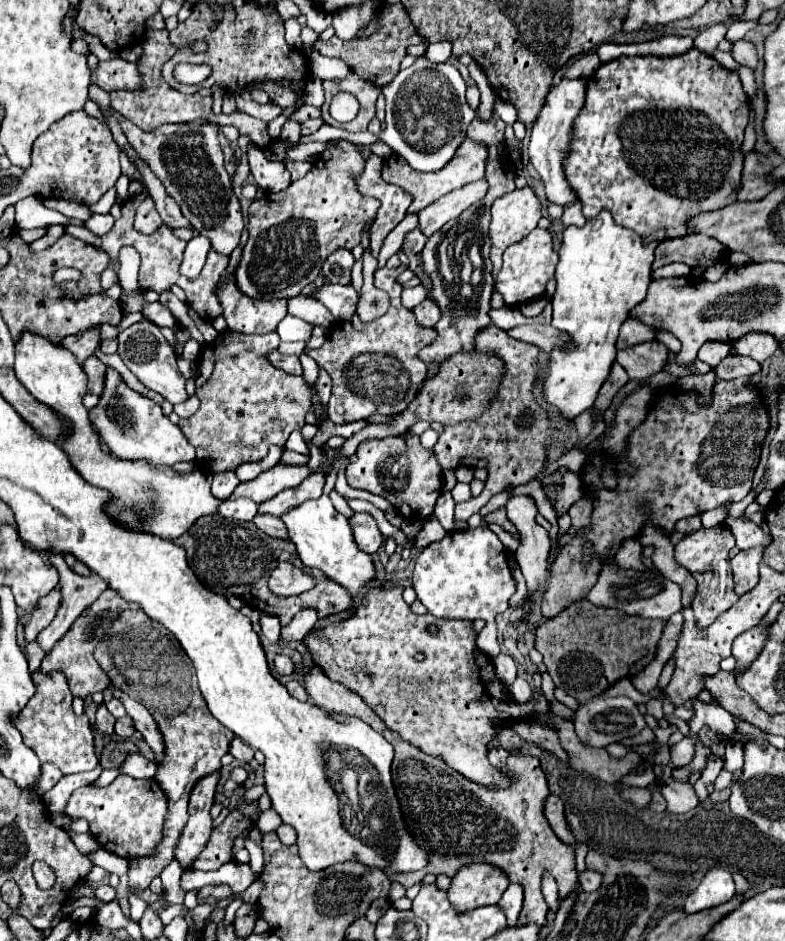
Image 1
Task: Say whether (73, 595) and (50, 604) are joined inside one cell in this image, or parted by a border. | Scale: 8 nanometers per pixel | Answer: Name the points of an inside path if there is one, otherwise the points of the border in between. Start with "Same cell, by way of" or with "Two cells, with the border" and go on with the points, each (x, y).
Two cells, with the border (34, 641), (38, 634), (54, 621), (59, 607), (62, 605), (63, 596), (60, 589)

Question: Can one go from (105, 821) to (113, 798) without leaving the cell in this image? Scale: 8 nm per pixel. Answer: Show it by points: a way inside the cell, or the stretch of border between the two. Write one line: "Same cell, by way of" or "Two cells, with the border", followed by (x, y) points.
Same cell, by way of (112, 810)

